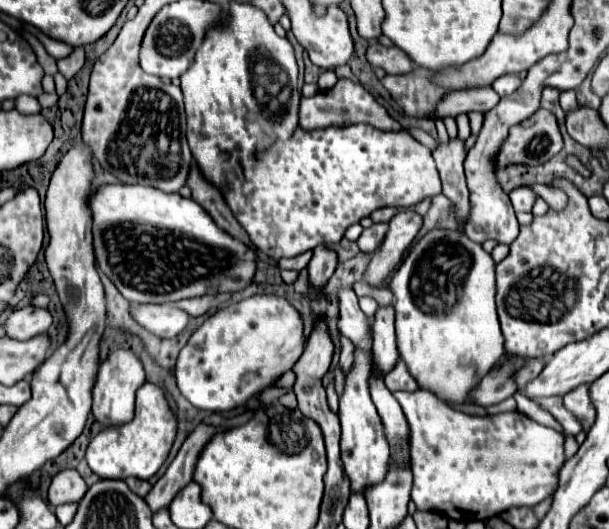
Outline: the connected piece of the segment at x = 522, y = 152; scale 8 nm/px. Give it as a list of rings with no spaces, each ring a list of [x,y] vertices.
[[[539,109],[529,119],[511,127],[509,139],[497,155],[497,167],[515,163],[541,165],[563,149],[563,137],[551,111]]]

